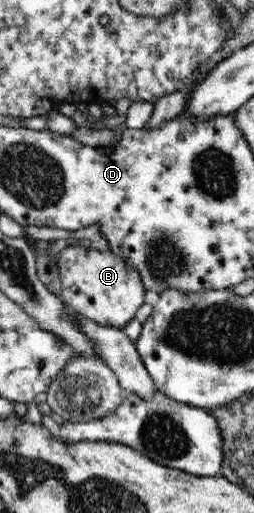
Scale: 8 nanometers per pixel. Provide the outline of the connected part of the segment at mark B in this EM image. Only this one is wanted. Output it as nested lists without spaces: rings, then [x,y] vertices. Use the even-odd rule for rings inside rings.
[[[66,246],[57,255],[62,293],[60,297],[77,311],[105,327],[125,328],[135,318],[137,309],[145,303],[146,287],[132,263],[112,251],[97,251],[85,246]]]

